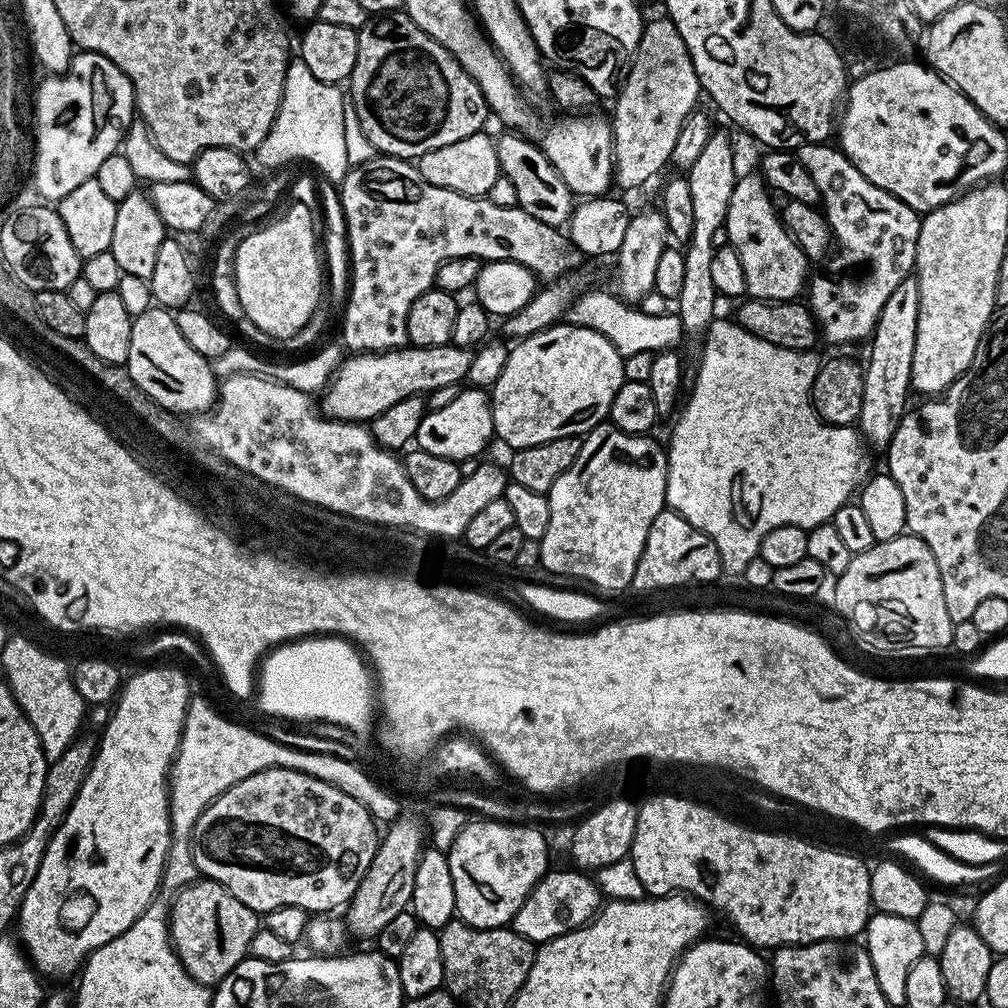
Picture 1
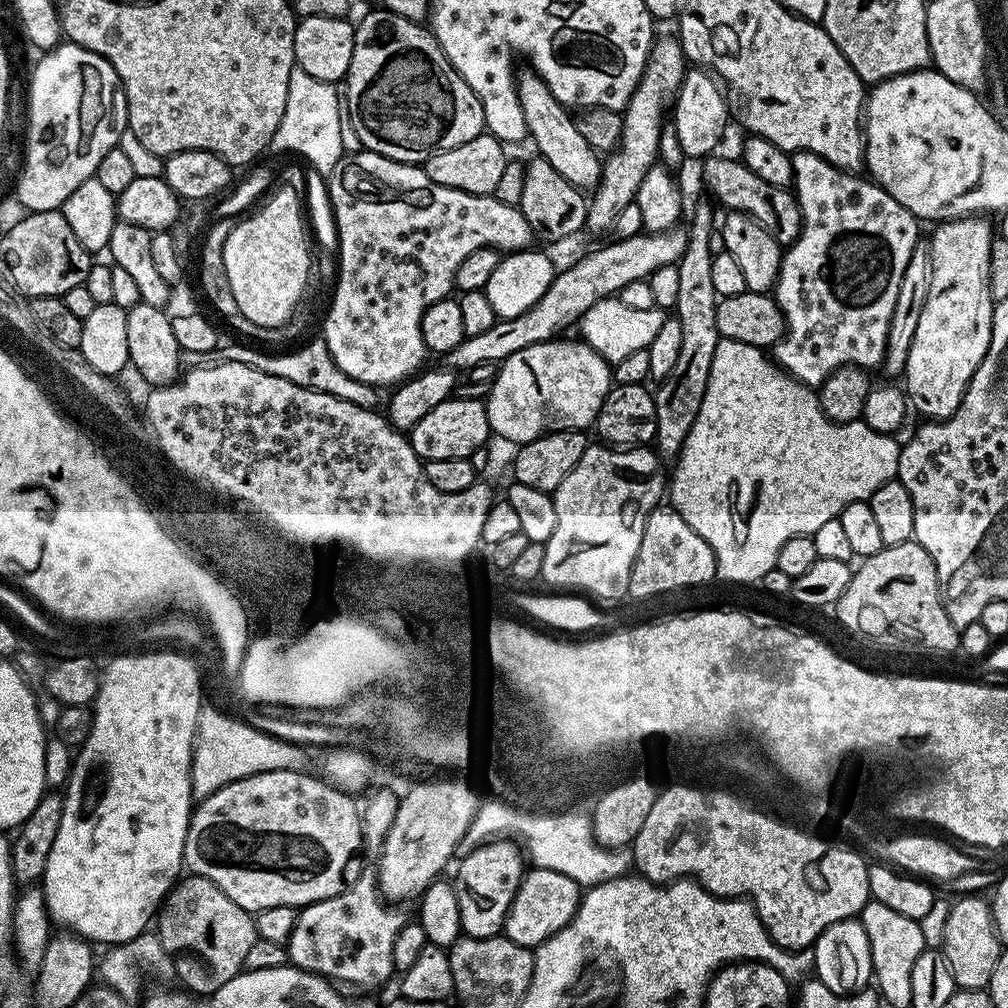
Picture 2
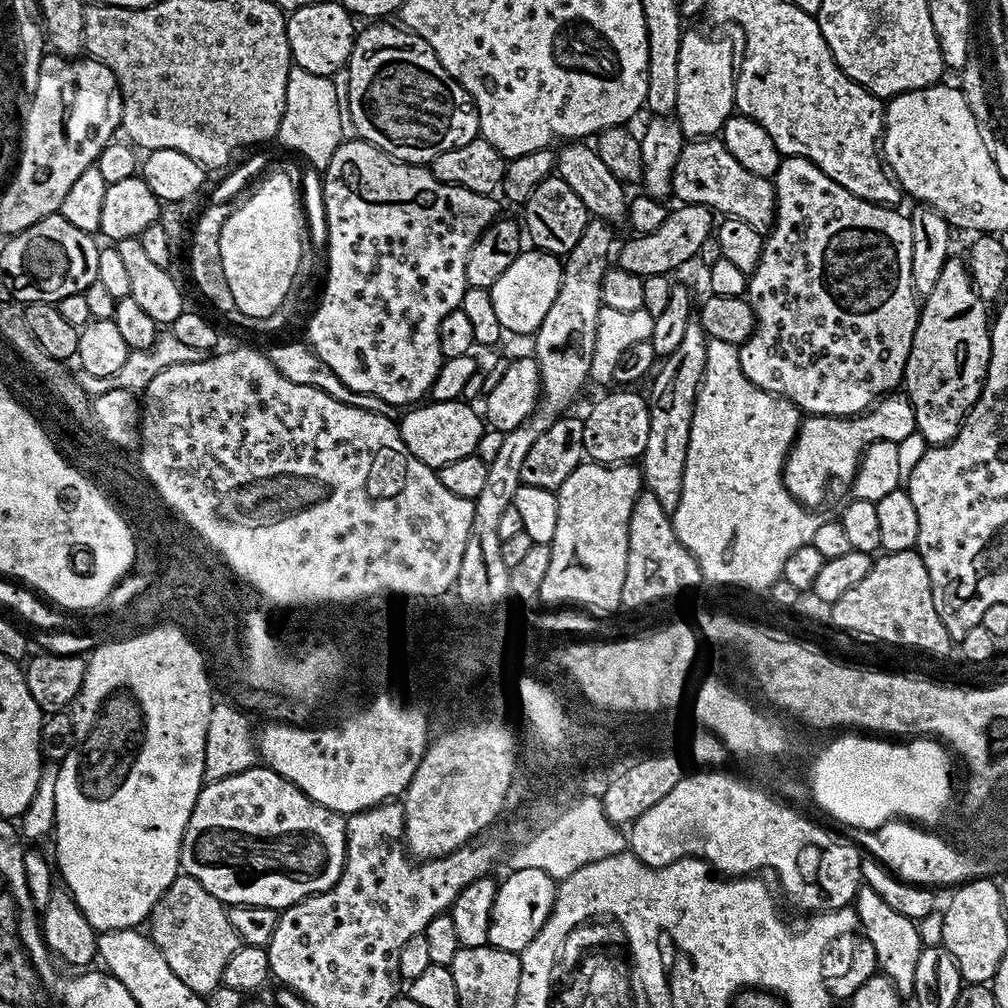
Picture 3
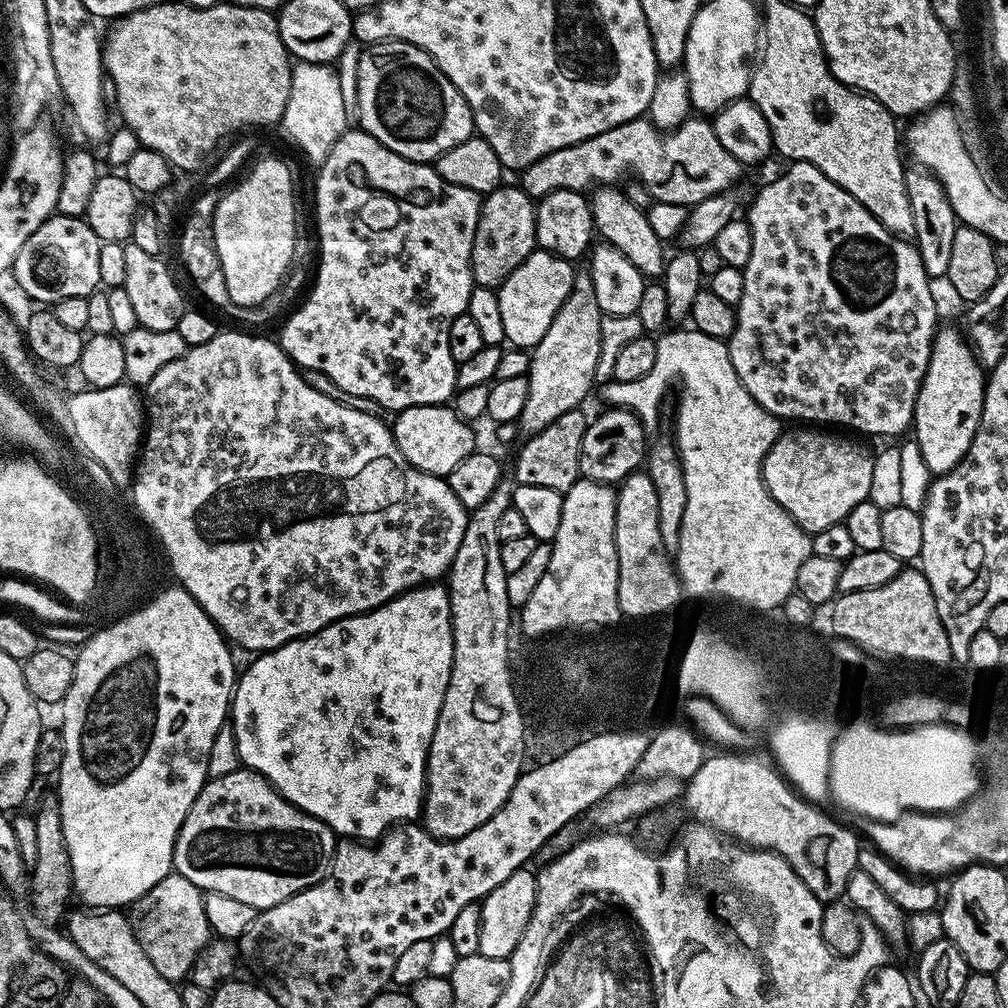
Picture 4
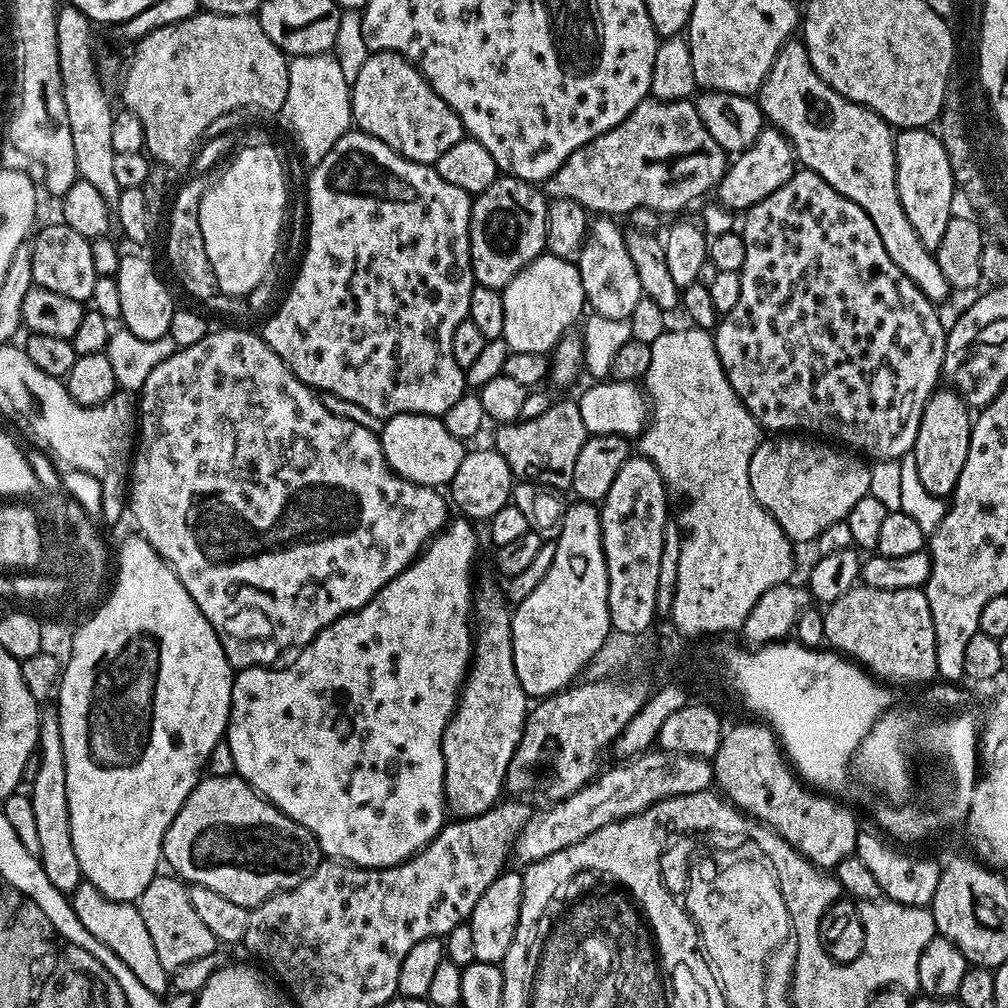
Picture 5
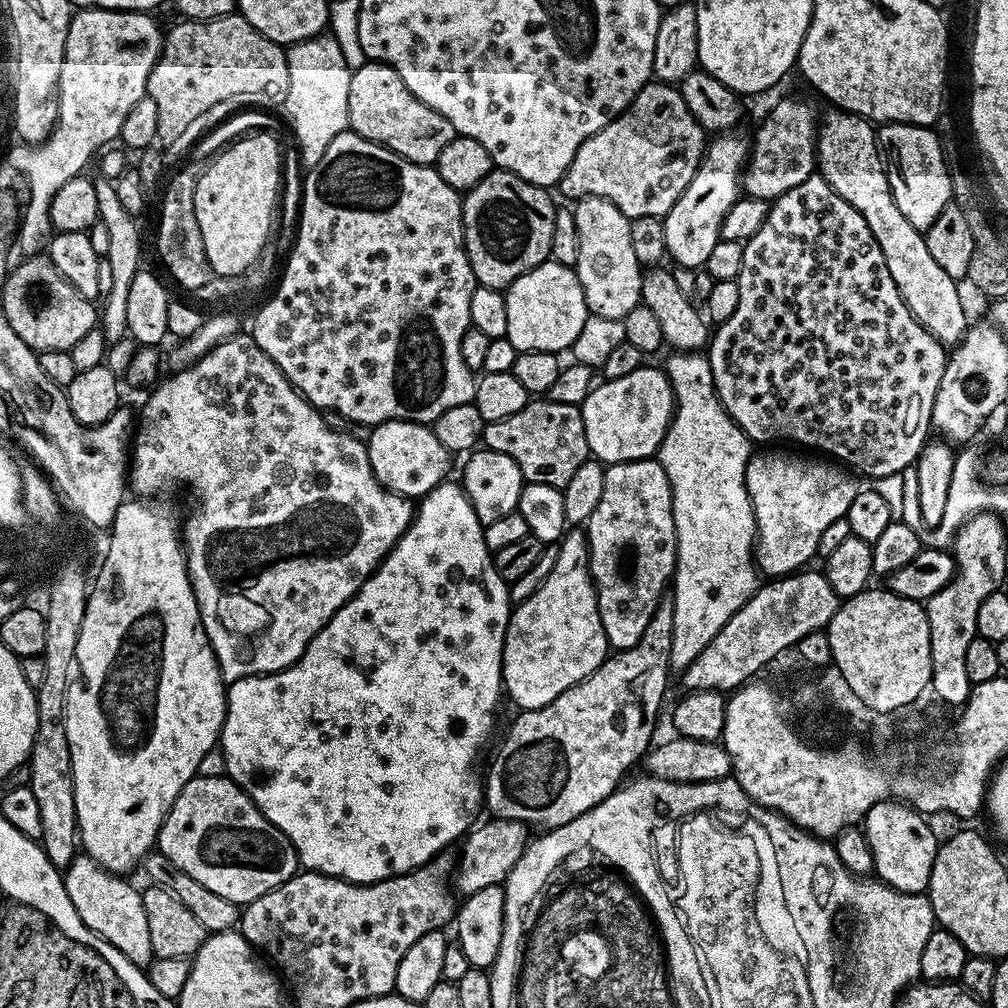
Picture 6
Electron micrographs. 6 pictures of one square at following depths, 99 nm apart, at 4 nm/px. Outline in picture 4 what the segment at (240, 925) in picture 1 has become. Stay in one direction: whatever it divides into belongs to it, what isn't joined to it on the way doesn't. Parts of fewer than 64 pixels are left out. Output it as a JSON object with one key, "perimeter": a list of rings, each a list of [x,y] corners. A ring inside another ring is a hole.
{"perimeter":[[[176,871],[168,873],[158,886],[154,886],[148,891],[146,905],[148,909],[144,912],[144,928],[142,924],[142,936],[148,946],[148,951],[156,957],[156,965],[162,970],[162,974],[173,978],[188,976],[192,972],[192,967],[200,960],[200,955],[208,948],[208,943],[214,940],[214,933],[210,922],[206,916],[206,906],[204,905],[204,892],[190,878],[182,878]]]}

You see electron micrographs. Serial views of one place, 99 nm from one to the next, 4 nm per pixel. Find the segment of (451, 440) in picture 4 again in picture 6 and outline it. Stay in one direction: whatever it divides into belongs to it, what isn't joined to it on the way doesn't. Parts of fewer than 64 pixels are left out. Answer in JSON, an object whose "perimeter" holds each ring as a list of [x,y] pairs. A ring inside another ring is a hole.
{"perimeter":[[[387,420],[384,424],[375,425],[369,432],[372,433],[366,436],[368,457],[381,486],[399,496],[422,498],[430,490],[445,483],[447,476],[444,475],[453,457],[429,425],[416,424],[412,420]]]}

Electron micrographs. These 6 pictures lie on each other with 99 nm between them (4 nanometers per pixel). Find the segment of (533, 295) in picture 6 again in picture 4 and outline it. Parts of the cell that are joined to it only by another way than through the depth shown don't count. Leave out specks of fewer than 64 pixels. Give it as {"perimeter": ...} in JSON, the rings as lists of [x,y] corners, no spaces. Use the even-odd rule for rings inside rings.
{"perimeter":[[[537,250],[531,252],[504,279],[504,283],[498,289],[498,307],[502,310],[502,330],[504,331],[504,338],[511,347],[531,350],[536,347],[538,342],[542,342],[542,334],[546,334],[550,322],[554,322],[554,314],[558,314],[562,302],[566,302],[566,298],[570,294],[573,275],[574,268],[569,261],[549,252]]]}

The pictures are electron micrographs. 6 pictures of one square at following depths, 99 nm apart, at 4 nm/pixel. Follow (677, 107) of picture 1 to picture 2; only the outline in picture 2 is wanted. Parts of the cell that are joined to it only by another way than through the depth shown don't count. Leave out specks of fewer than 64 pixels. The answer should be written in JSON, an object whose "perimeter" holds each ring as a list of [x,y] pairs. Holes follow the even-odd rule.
{"perimeter":[[[657,35],[652,41],[651,50],[648,51],[648,61],[642,78],[630,102],[622,110],[624,125],[618,150],[607,153],[600,169],[600,182],[588,200],[588,213],[584,223],[587,231],[604,232],[611,224],[613,227],[619,221],[622,210],[626,210],[626,206],[634,203],[642,186],[642,178],[646,178],[650,169],[657,167],[660,135],[666,126],[666,117],[680,93],[685,71],[686,61],[679,39],[675,35]]]}

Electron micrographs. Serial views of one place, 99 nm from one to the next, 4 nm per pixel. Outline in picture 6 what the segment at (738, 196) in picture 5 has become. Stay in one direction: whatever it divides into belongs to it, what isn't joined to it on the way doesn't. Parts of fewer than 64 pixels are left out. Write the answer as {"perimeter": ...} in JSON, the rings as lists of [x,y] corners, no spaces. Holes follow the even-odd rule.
{"perimeter":[[[784,98],[778,101],[761,122],[754,138],[752,137],[746,167],[742,172],[743,191],[759,200],[771,202],[782,194],[786,194],[786,190],[794,190],[794,186],[806,182],[806,178],[813,175],[814,169],[817,167],[817,134],[816,117],[814,118],[814,112],[810,105],[796,98]]]}

